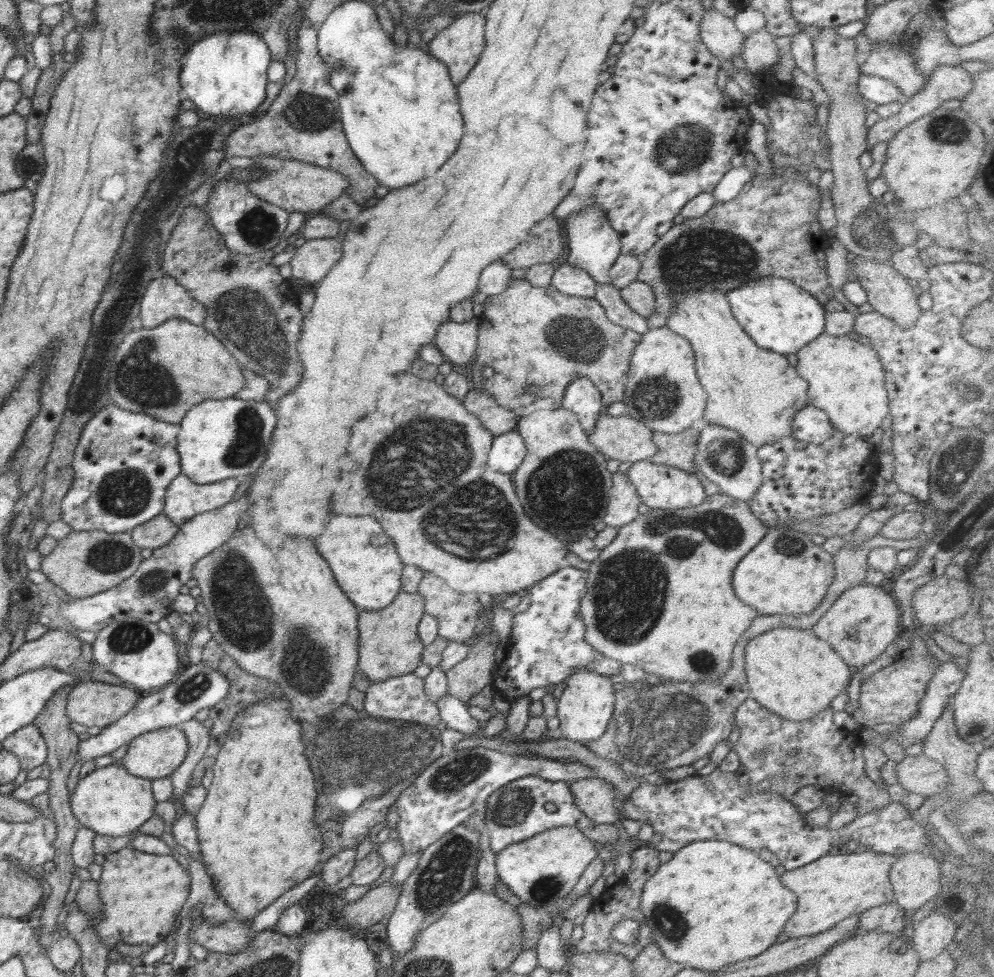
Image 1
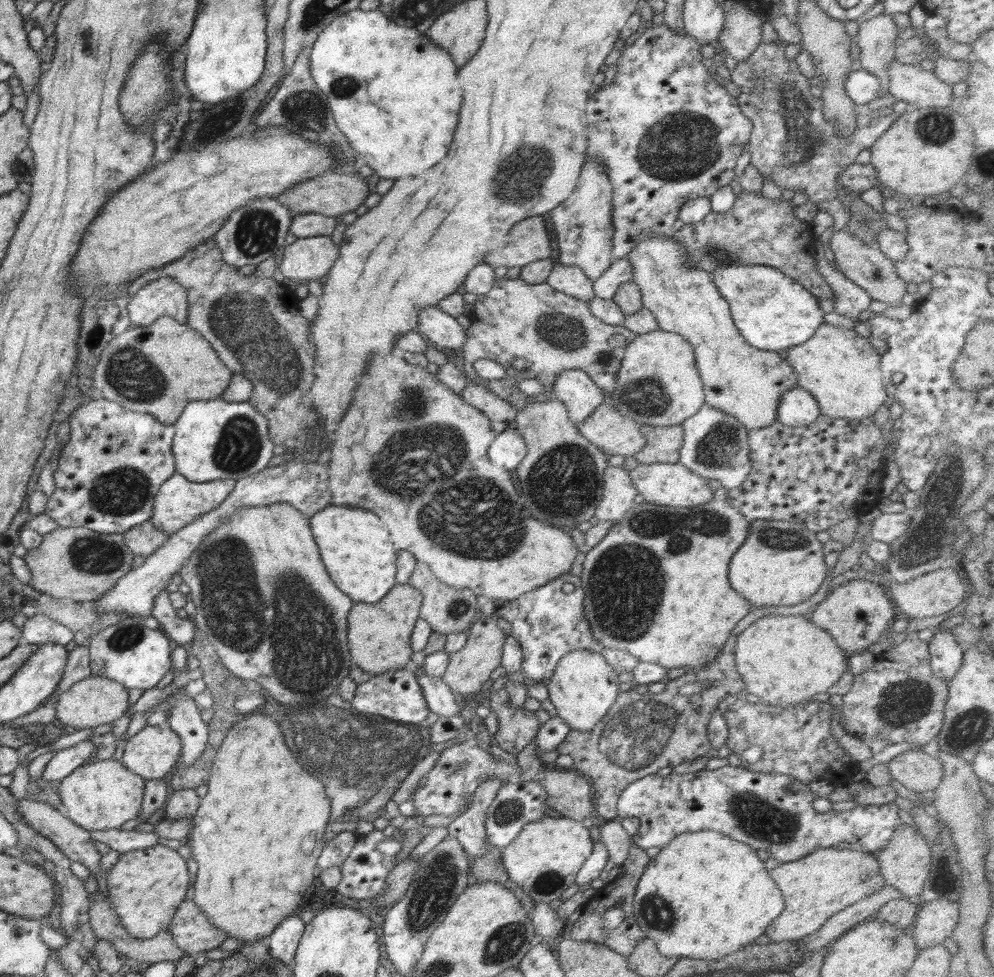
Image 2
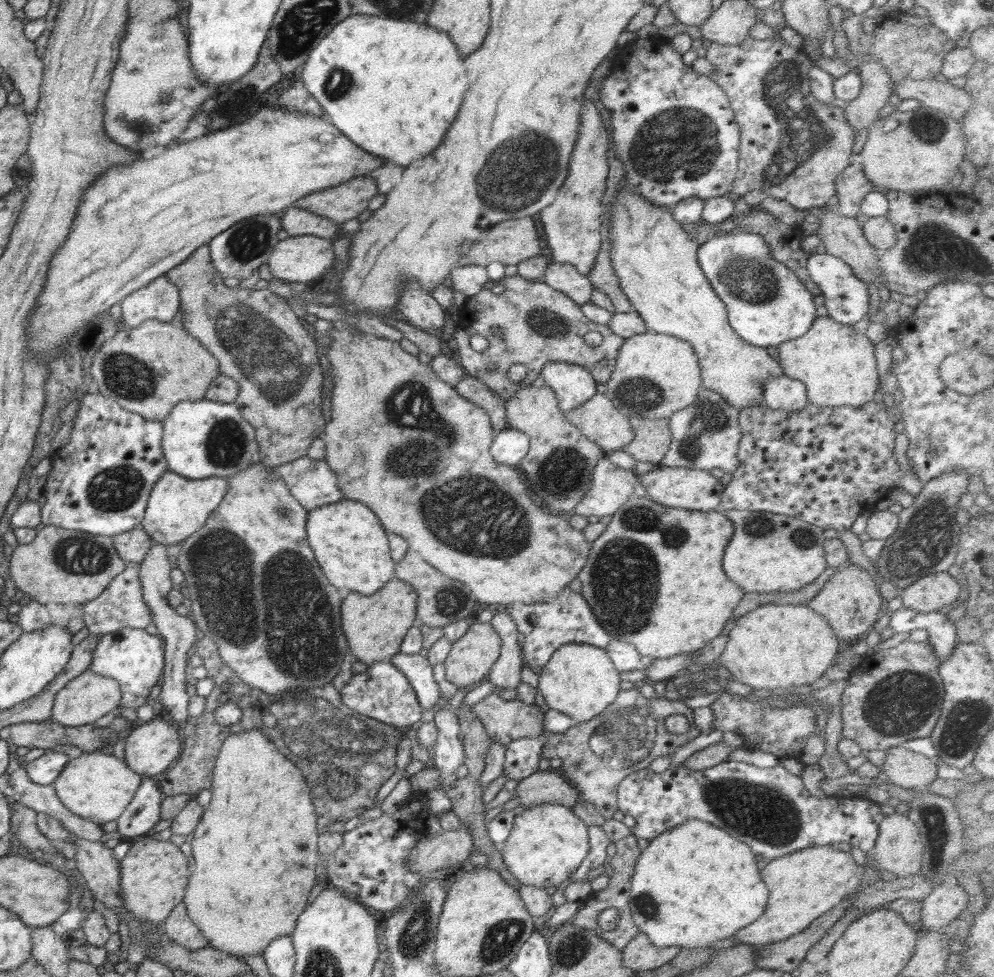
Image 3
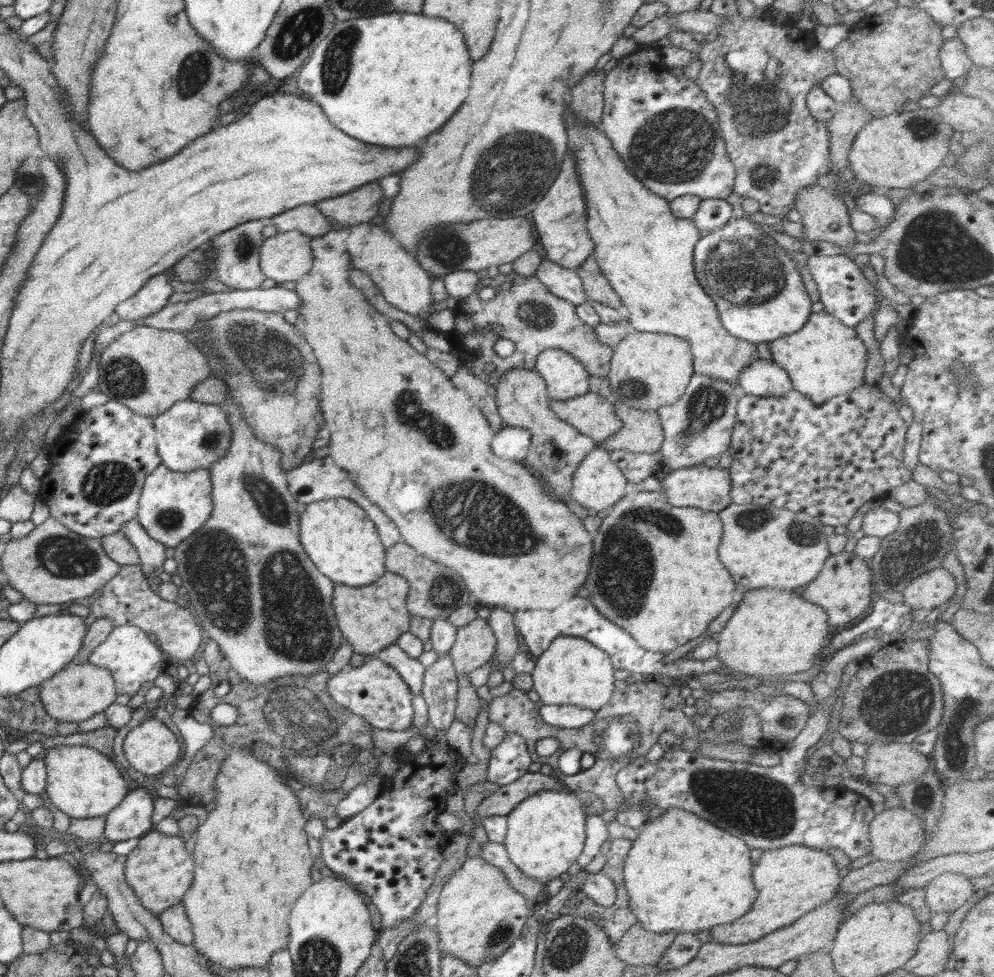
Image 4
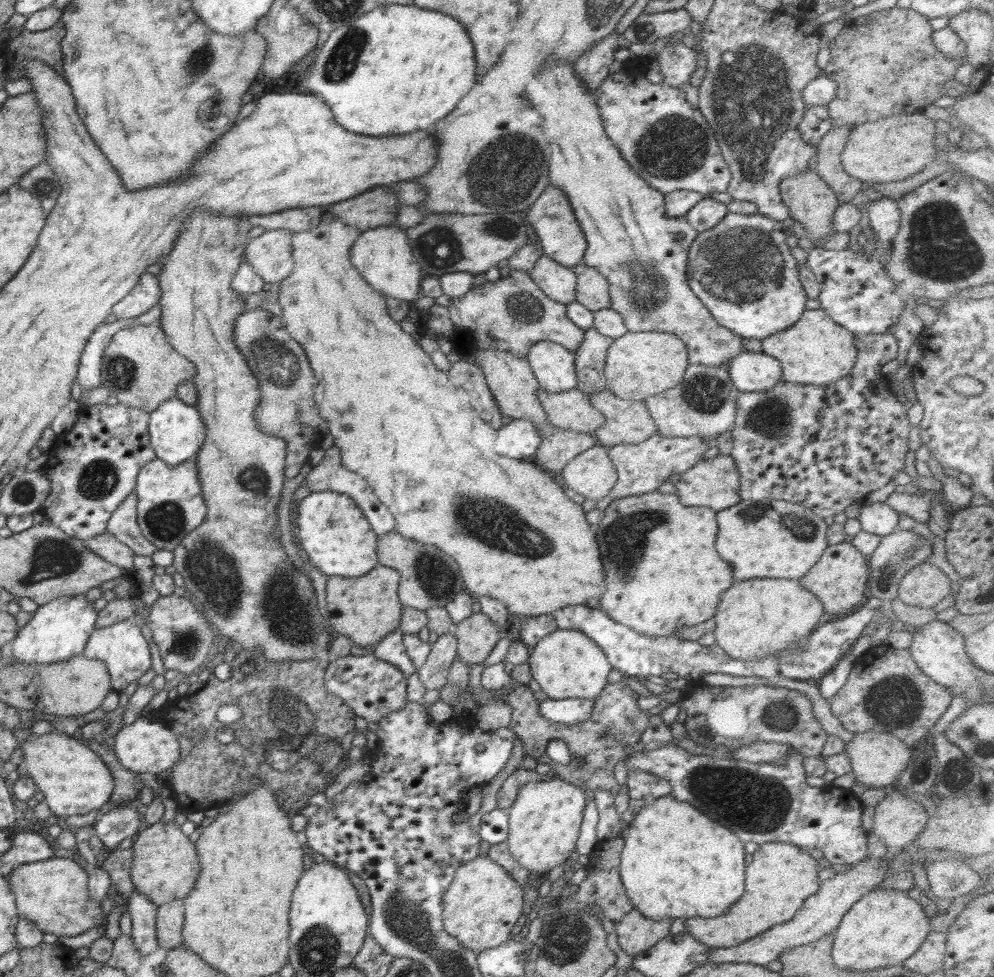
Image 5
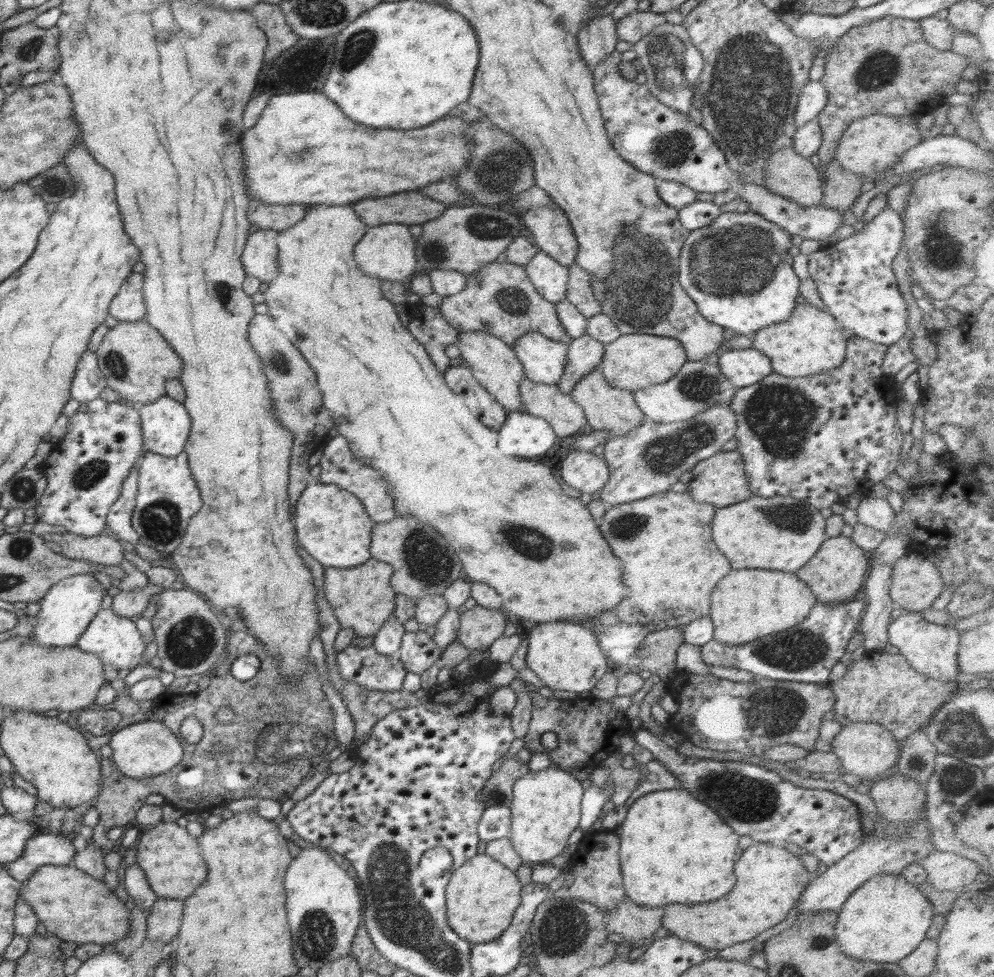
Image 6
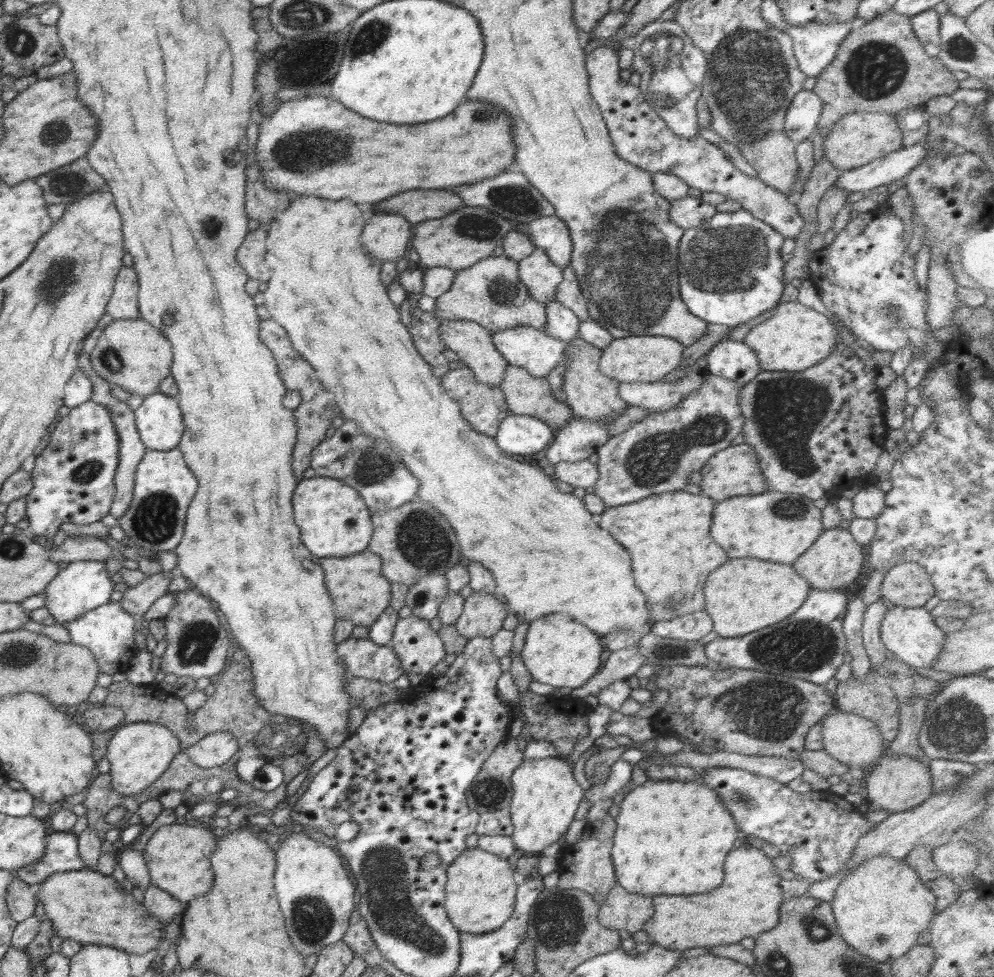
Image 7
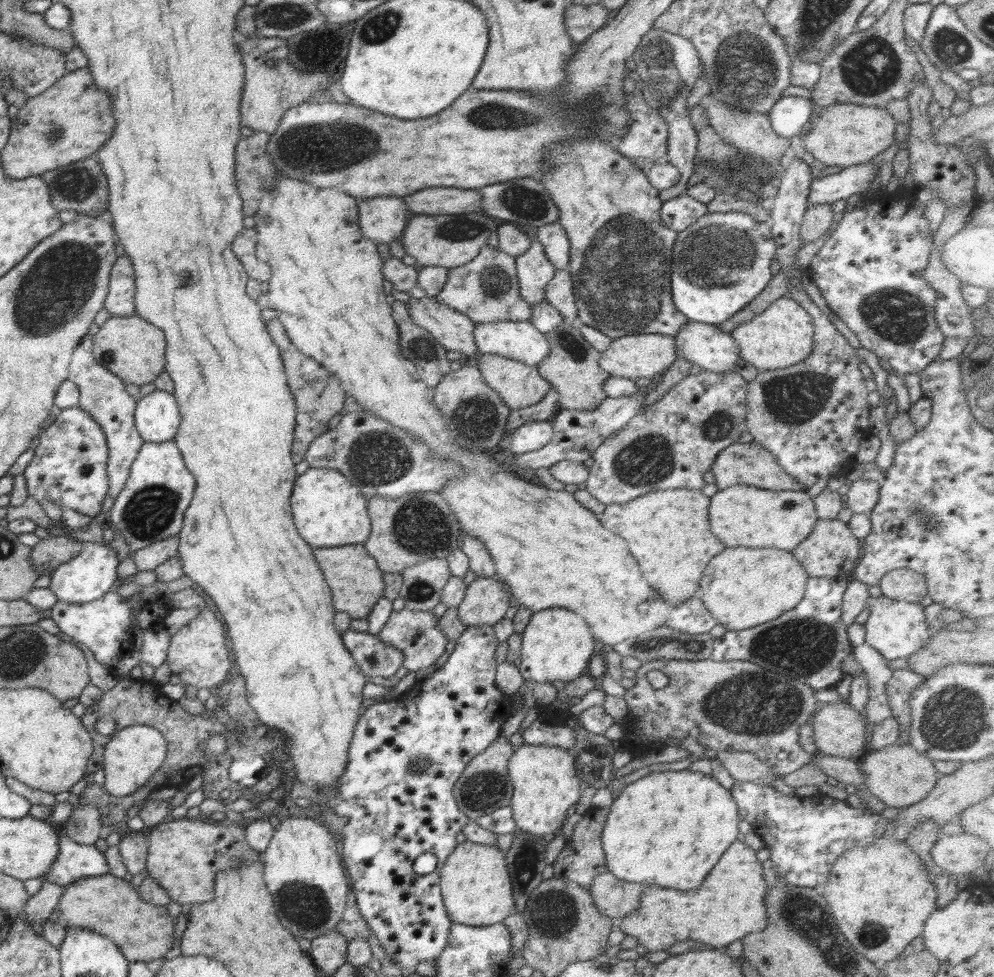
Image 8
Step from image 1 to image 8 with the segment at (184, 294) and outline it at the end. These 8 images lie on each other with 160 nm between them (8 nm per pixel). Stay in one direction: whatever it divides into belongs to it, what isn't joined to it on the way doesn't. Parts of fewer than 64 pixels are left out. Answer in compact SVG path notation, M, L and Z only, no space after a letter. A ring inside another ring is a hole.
M123 255L116 259L109 278L109 291L103 308L112 316L136 315L135 272L131 258Z

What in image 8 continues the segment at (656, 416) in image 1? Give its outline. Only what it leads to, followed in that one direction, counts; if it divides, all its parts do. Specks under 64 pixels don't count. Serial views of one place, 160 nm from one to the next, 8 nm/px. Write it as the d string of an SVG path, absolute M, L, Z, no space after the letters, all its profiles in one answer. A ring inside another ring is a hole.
M628 335L612 339L610 346L602 353L599 360L600 369L610 376L636 380L660 377L678 358L673 336L666 335Z

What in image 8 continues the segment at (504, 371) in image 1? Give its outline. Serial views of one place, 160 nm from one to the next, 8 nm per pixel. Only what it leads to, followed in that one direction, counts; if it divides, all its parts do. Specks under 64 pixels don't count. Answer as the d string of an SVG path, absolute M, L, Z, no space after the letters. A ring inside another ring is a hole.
M487 244L470 262L448 269L446 284L436 298L456 312L465 314L475 323L529 321L532 316L531 304L528 304L519 293L515 257Z

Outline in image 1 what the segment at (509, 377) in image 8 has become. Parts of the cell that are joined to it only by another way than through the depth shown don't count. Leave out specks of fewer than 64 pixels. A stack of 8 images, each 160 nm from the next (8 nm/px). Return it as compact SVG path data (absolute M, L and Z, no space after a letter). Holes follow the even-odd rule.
M603 412L596 421L594 432L588 434L590 443L608 459L614 459L620 462L638 462L650 460L656 452L658 447L653 442L653 432L643 422L634 420L634 418L627 415L610 416Z

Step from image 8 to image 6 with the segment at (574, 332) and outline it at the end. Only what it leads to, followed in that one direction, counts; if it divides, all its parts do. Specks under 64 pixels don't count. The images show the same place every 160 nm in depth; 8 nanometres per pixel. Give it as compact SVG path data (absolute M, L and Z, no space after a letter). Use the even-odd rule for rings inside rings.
M600 369L584 376L569 396L583 409L588 428L594 431L608 432L608 440L614 440L618 436L626 436L634 428L640 428L639 426L646 420L646 416L636 405L631 392L622 390L622 388L612 388L610 384L607 384Z

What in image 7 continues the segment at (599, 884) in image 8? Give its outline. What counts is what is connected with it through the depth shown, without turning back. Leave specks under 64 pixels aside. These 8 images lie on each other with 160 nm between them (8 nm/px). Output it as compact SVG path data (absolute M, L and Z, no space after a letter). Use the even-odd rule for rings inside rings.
M618 884L606 893L600 905L598 921L602 926L631 934L643 930L655 913L652 896L627 892Z

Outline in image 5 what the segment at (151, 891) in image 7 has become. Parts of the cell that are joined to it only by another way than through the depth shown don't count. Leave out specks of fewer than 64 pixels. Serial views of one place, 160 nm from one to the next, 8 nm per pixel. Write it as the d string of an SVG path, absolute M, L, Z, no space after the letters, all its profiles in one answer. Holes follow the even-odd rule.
M174 900L157 906L155 919L156 939L164 948L176 948L182 944L184 928L184 902Z

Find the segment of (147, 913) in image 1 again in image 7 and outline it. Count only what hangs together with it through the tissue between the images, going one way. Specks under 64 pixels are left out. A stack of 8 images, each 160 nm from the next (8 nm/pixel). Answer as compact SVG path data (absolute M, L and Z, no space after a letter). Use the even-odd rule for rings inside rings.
M172 823L163 825L154 832L146 842L142 856L150 874L151 885L162 888L180 902L190 902L198 896L204 896L212 888L214 872L210 866L210 856L214 850L216 836L210 834L210 830L204 830L200 824Z

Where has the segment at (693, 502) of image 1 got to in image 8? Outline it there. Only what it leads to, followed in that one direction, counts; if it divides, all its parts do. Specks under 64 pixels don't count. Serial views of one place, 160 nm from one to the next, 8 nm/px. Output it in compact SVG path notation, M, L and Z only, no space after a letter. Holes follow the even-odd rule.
M754 442L749 444L735 443L728 446L728 448L724 448L724 451L720 452L715 458L710 471L714 474L718 491L735 484L747 484L748 486L771 491L803 490L803 486L776 462L772 453Z

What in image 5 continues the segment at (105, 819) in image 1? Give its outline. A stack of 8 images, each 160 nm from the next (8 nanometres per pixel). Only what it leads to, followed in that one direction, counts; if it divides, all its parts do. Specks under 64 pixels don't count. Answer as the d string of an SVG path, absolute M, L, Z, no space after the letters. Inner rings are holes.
M56 731L42 735L32 733L19 748L23 752L22 766L27 776L42 792L43 800L54 815L65 818L108 807L114 788L113 776L100 756L82 741Z

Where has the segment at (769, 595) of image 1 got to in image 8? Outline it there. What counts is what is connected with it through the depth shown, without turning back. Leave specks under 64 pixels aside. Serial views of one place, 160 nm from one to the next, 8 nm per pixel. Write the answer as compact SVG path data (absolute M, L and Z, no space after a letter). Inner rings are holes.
M735 484L710 497L710 530L728 548L777 548L793 551L818 521L813 498L806 490L771 491Z

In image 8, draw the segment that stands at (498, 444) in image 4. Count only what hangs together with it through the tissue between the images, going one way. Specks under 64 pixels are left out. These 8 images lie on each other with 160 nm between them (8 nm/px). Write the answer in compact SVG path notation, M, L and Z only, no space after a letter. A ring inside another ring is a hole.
M532 421L518 426L512 433L504 432L498 449L519 455L538 451L553 440L553 425L548 421Z

